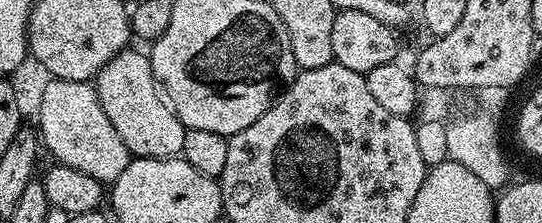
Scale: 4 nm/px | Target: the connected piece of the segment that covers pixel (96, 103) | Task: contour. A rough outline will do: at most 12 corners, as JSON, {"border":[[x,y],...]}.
{"border":[[50,79],[36,122],[57,164],[113,183],[132,155],[90,81]]}

